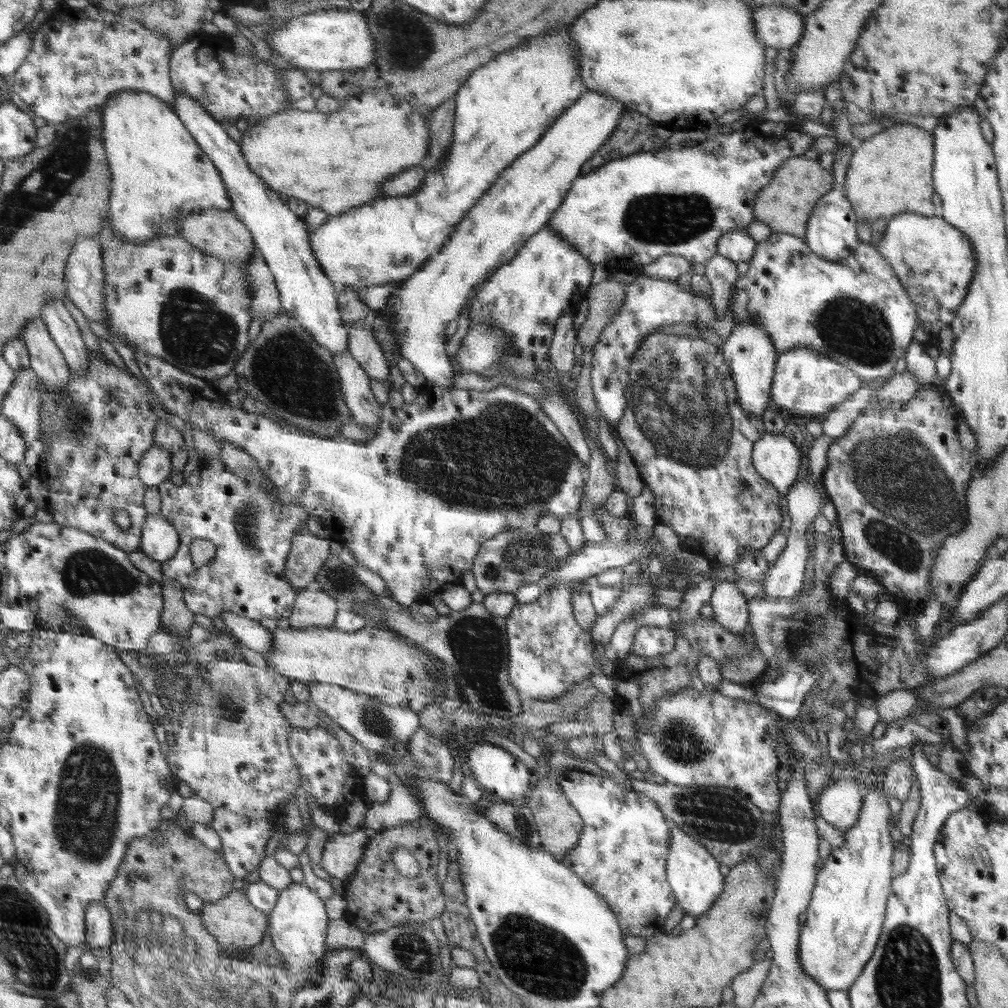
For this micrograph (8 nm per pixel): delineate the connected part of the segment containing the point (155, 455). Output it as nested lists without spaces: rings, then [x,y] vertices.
[[[155,446],[141,462],[141,479],[149,486],[160,486],[172,476],[172,456],[163,446]]]

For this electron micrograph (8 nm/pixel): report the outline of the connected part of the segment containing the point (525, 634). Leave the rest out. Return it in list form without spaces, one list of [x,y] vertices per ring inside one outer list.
[[[558,585],[547,590],[544,594],[541,594],[536,600],[529,602],[528,604],[516,603],[515,607],[510,611],[506,619],[506,634],[507,634],[507,644],[509,648],[509,661],[508,661],[508,674],[512,683],[512,686],[520,693],[522,697],[528,697],[530,699],[536,699],[541,701],[554,700],[555,698],[561,698],[573,690],[577,684],[583,682],[584,678],[588,678],[592,674],[592,670],[597,671],[596,666],[594,666],[594,659],[592,658],[592,640],[588,638],[585,629],[577,623],[576,614],[573,612],[573,586],[572,585]]]

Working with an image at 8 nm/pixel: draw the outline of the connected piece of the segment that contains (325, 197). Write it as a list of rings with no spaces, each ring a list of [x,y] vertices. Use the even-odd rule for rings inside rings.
[[[366,92],[364,96],[352,96],[344,104],[340,104],[338,112],[332,114],[326,114],[316,109],[313,111],[300,111],[298,109],[282,110],[274,116],[266,117],[265,119],[258,120],[254,126],[248,127],[242,133],[241,151],[244,153],[245,159],[249,163],[249,167],[253,169],[254,173],[257,173],[266,184],[269,185],[274,192],[279,195],[292,196],[298,200],[305,201],[307,205],[312,207],[321,208],[324,212],[327,212],[330,216],[338,216],[343,212],[350,211],[354,207],[361,207],[368,202],[374,202],[376,199],[380,199],[385,195],[380,192],[380,185],[386,182],[391,176],[398,174],[400,171],[406,170],[408,166],[420,165],[426,151],[428,151],[428,128],[426,126],[428,120],[424,120],[416,110],[412,110],[409,102],[404,100],[395,99],[394,96],[390,96],[387,92]]]

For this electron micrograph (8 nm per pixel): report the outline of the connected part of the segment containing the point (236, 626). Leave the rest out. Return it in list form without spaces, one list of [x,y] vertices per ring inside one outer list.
[[[223,612],[219,621],[224,622],[232,634],[238,637],[239,642],[250,650],[265,654],[273,648],[273,634],[260,625],[259,621],[250,620],[235,612]]]

